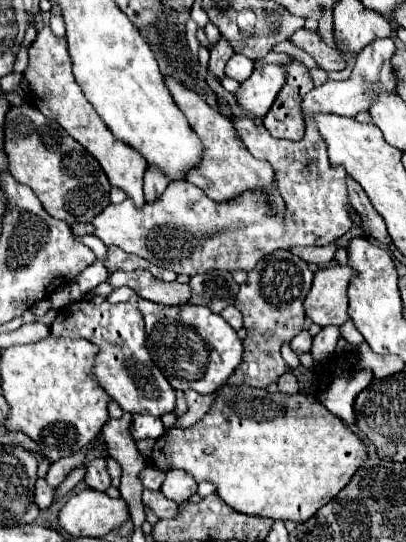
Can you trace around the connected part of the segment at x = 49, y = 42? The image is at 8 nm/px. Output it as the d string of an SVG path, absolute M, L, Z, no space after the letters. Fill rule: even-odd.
M45 27L37 39L29 47L29 65L25 69L25 79L29 83L31 101L33 105L47 117L55 119L77 143L81 143L97 161L101 163L103 171L109 177L109 183L113 187L119 187L135 201L135 205L143 205L143 173L147 169L147 161L139 151L127 147L127 143L121 143L113 137L113 133L107 129L107 125L101 121L93 105L83 95L81 87L75 83L71 73L71 61L67 53L67 41L61 37L55 37L49 27Z

